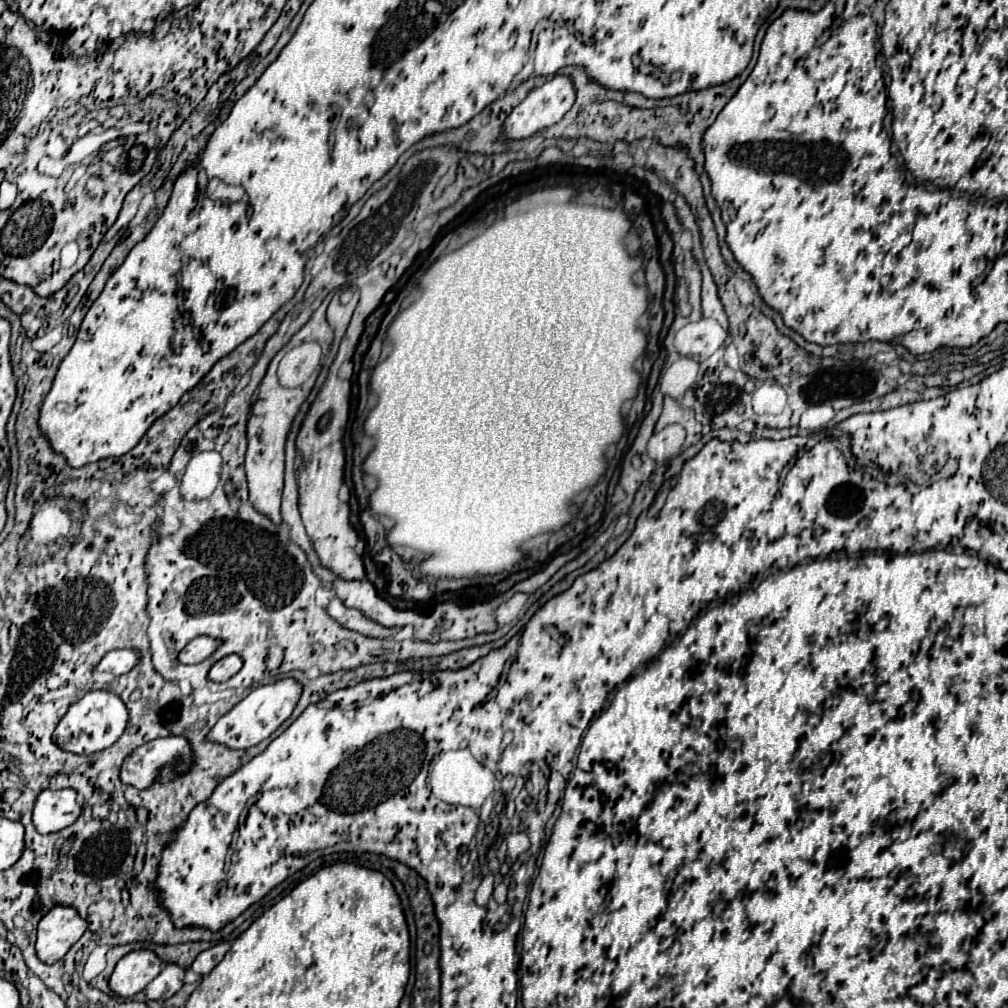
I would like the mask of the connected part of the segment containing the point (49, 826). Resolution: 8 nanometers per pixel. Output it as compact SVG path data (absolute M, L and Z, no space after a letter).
M43 789L35 797L33 807L33 825L39 833L55 833L77 821L81 815L81 805L77 801L77 793L73 789Z

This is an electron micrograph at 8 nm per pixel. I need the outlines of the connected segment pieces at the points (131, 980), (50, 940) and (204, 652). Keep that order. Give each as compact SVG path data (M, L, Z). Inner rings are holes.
M131 951L115 965L109 977L109 987L119 997L133 997L161 973L161 967L163 963L153 951Z
M53 907L37 929L37 955L45 963L59 961L73 943L79 941L87 923L73 907Z
M195 637L191 639L191 643L187 643L187 647L183 647L183 651L179 653L179 663L199 663L203 659L207 659L215 649L217 649L217 641L209 639L209 637Z

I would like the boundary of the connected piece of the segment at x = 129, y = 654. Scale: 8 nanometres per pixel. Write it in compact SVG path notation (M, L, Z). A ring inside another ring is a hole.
M117 649L117 651L109 651L95 667L95 671L109 671L115 677L127 673L133 669L133 665L139 659L139 651L133 649Z

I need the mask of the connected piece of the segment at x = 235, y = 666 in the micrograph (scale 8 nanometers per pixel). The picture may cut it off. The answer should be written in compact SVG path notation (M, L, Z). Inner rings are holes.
M227 655L227 657L219 659L219 661L211 667L211 671L207 673L207 677L209 677L211 681L227 681L229 677L233 677L233 675L241 669L241 665L243 665L241 657L237 657L237 655Z

